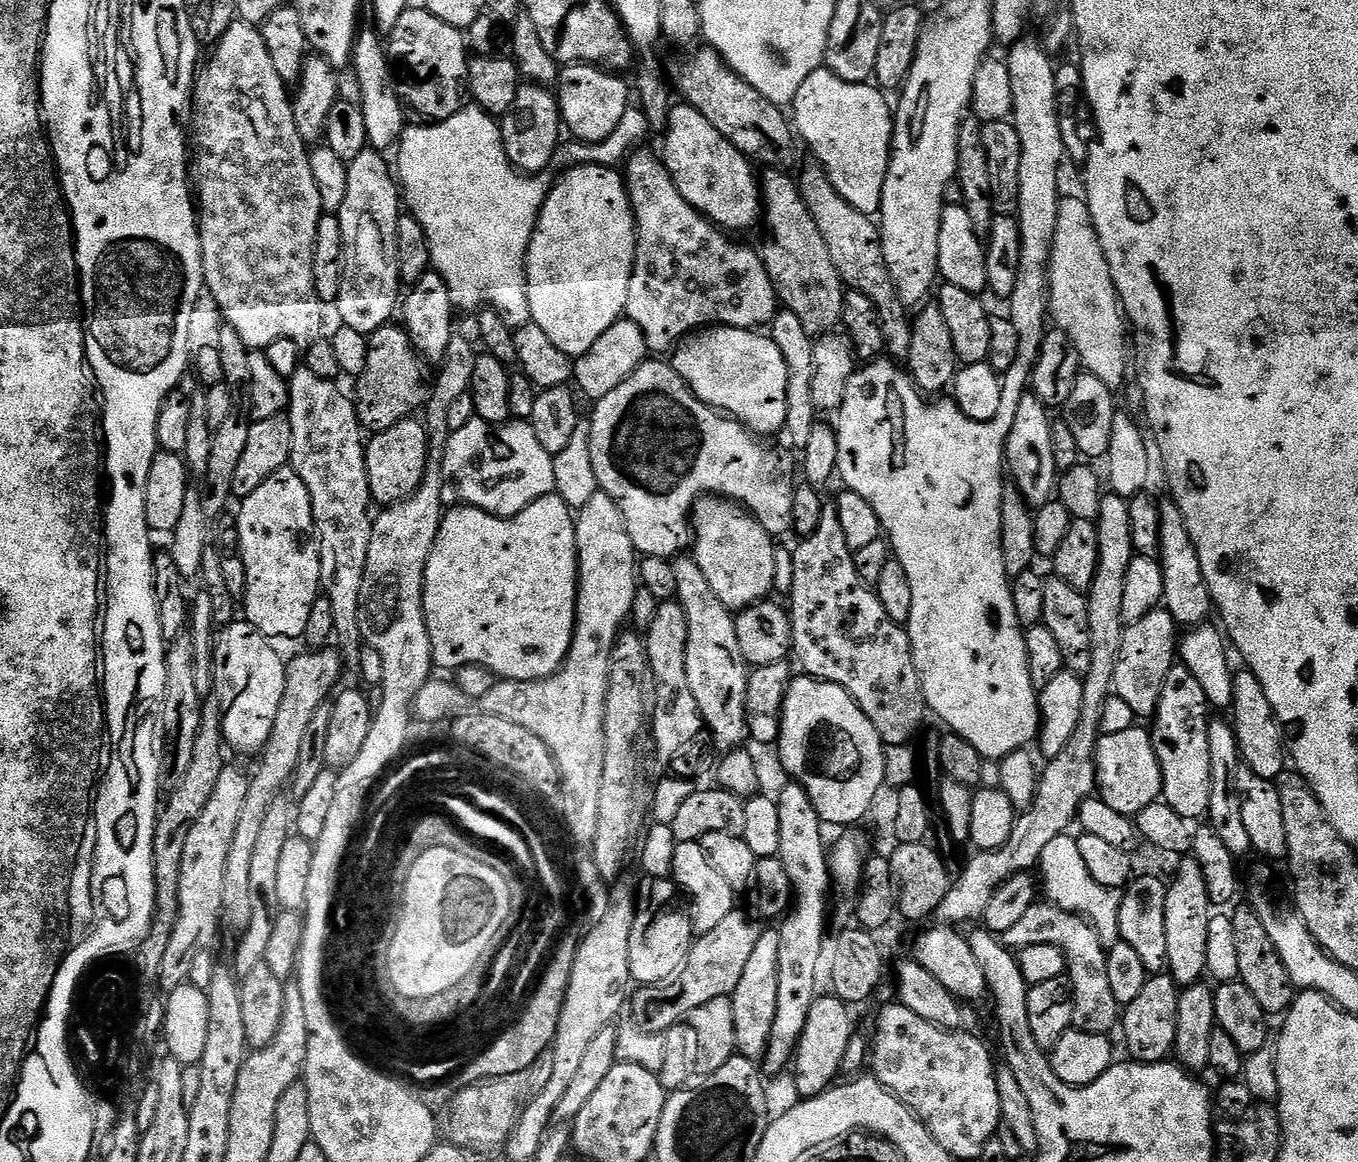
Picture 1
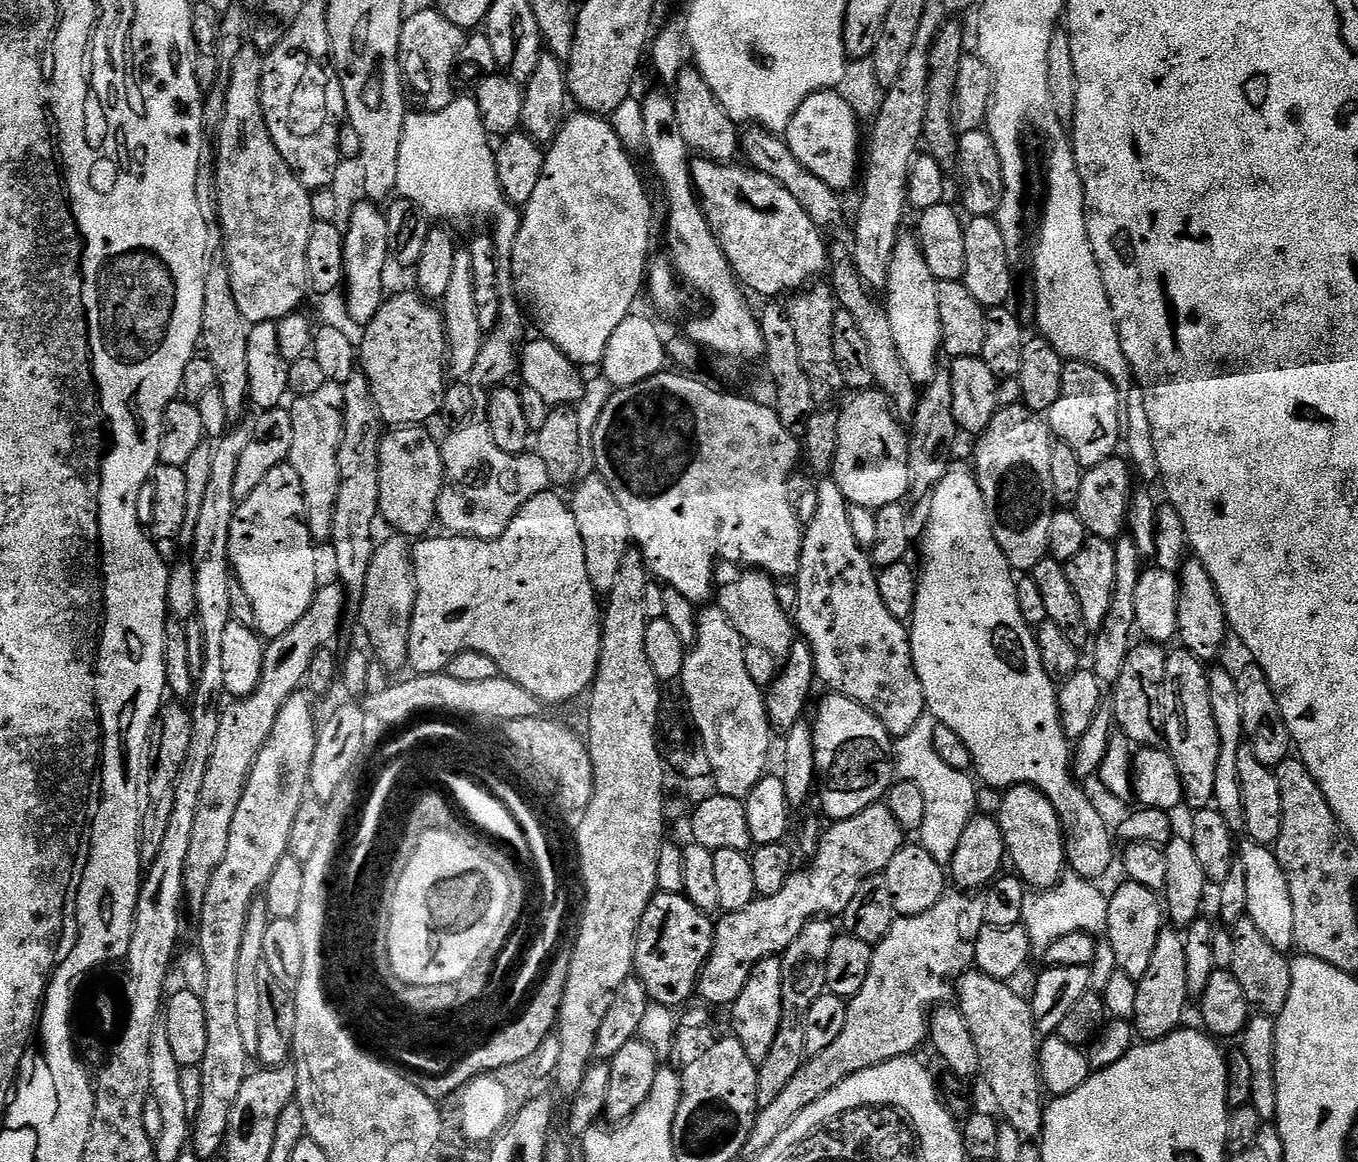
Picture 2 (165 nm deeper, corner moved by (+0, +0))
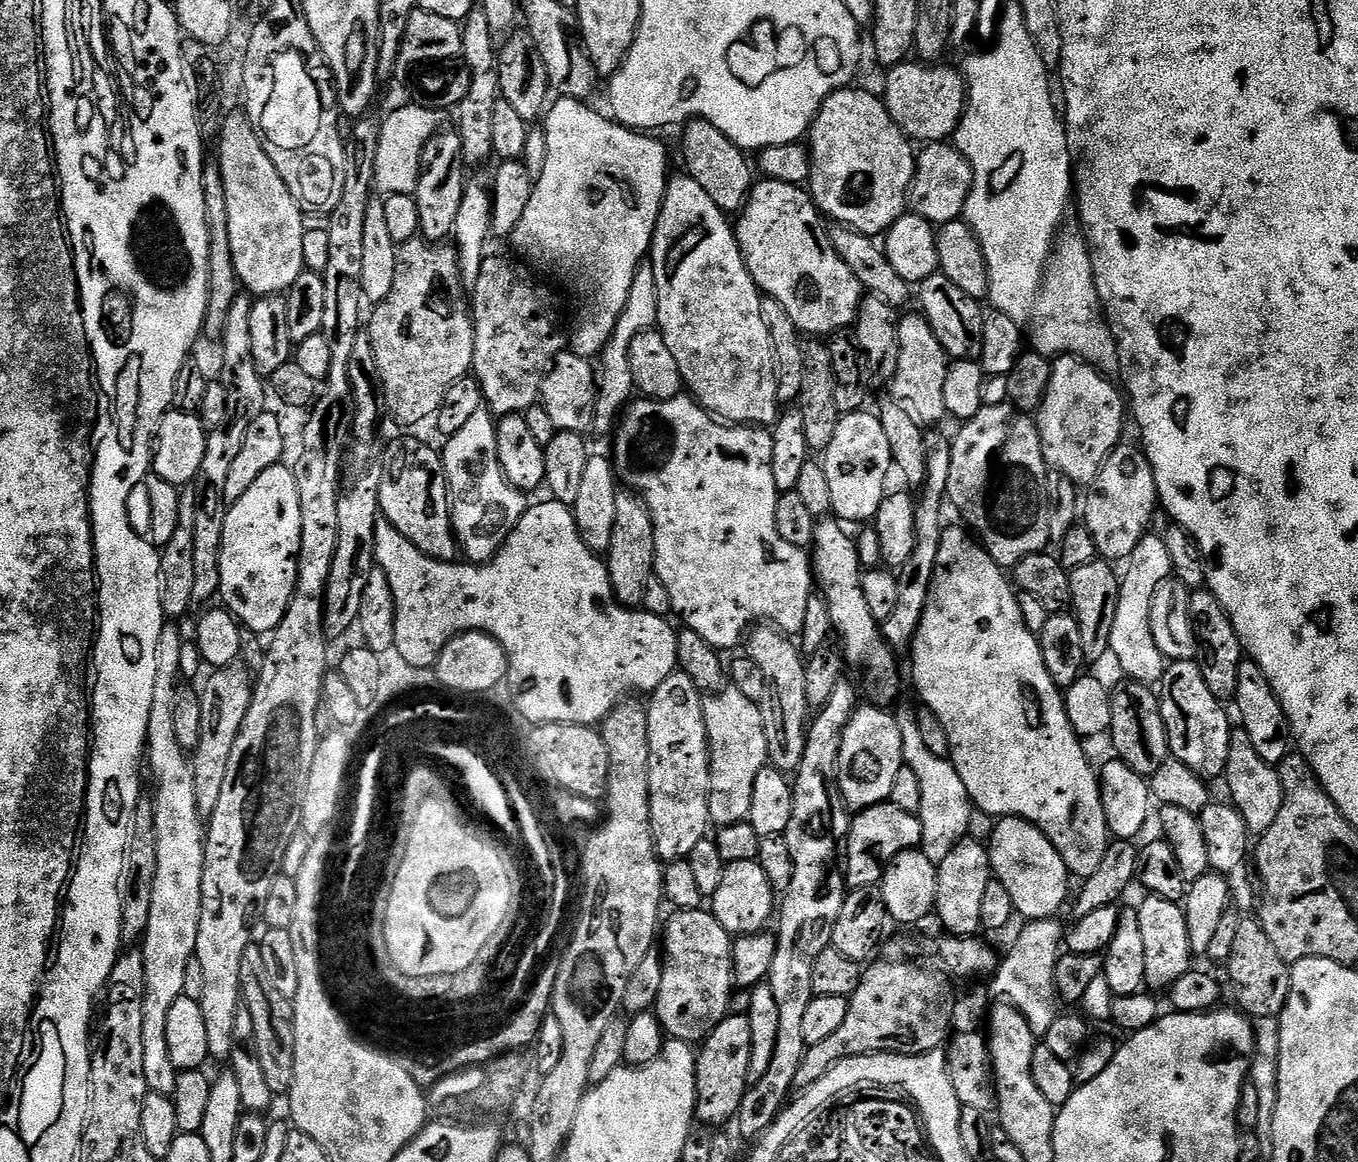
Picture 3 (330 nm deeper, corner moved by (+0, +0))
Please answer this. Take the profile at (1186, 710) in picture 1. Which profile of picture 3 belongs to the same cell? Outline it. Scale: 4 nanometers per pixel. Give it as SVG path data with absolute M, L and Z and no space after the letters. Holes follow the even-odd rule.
M1174 660L1165 667L1164 674L1158 683L1160 697L1160 713L1168 735L1168 750L1171 759L1182 762L1194 770L1206 782L1220 780L1226 770L1226 762L1230 758L1230 738L1233 721L1228 721L1224 713L1225 705L1214 694L1210 694L1210 686L1206 686L1206 678L1202 678L1202 670L1196 660Z

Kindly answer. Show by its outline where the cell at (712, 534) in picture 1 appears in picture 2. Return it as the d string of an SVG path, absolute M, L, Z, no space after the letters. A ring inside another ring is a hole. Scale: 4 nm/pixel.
M744 570L741 573L737 580L730 581L721 590L719 611L734 626L745 645L753 644L773 657L783 657L792 649L794 624L789 617L788 620L784 617L784 612L780 609L780 600L776 597L775 586L772 585L775 584L773 577L759 570Z

